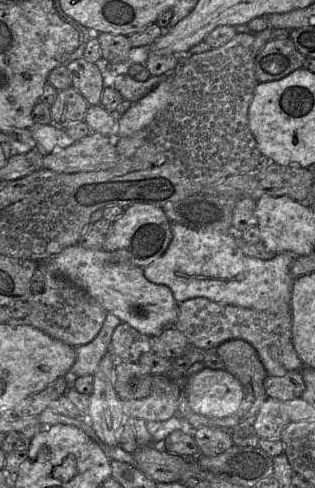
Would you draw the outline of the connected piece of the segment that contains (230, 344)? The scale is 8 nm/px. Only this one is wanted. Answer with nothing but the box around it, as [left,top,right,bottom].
[206,340,266,430]

